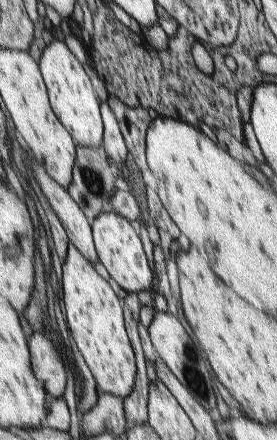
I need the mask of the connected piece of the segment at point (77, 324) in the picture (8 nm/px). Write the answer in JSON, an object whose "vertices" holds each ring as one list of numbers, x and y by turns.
{"vertices":[[71,242,64,261,57,266,56,282,62,284,61,304,64,318,67,320,77,349,81,351,85,363,95,378,98,391,125,399,133,391,137,371,135,371,133,348,123,323,121,301,116,291,95,271,93,264,79,253]]}

